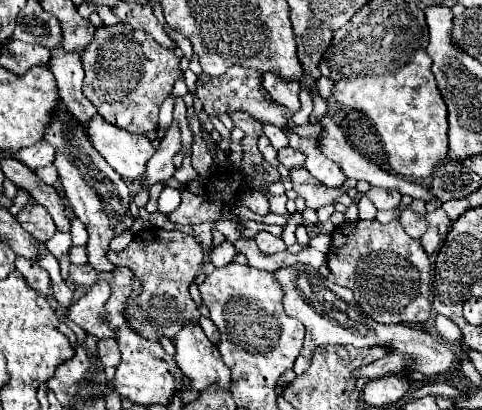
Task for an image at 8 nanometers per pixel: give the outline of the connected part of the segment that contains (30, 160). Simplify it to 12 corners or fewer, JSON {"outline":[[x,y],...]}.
{"outline":[[41,140],[21,150],[17,160],[29,168],[53,164],[55,148]]}

